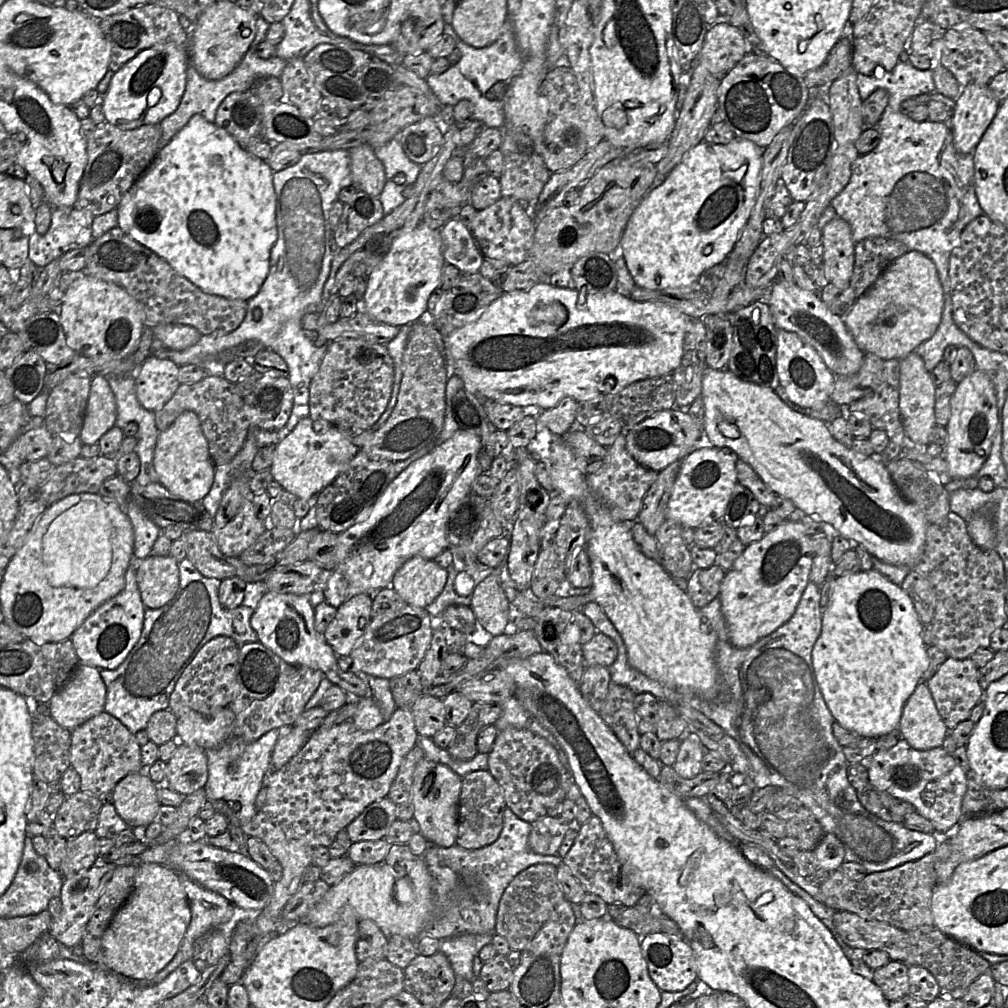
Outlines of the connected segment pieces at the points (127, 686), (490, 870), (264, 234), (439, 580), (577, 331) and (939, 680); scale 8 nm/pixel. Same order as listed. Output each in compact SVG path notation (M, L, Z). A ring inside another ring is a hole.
M187 557L179 562L179 575L179 587L174 597L161 608L145 609L140 638L126 659L116 669L99 669L107 689L104 711L120 720L133 734L142 729L146 730L149 718L154 712L169 709L170 695L177 680L209 640L216 636L229 636L239 646L258 641L258 636L250 624L254 609L243 604L234 609L224 608L218 598L220 580L203 576Z
M505 807L502 831L492 844L478 849L464 849L458 845L440 847L428 844L422 856L432 876L434 912L426 927L426 934L439 940L462 934L495 933L499 902L506 887L521 871L536 864L558 867L563 859L556 855L533 852L528 838L532 825ZM471 887L484 891L484 899L476 901Z
M195 114L159 151L150 167L123 196L116 208L118 210L118 227L134 241L166 260L179 275L187 278L203 292L227 299L248 301L259 292L268 275L271 248L277 241L276 194L272 182L273 173L266 161L240 147L228 132L215 123L208 122L202 115Z
M419 556L405 561L395 572L391 587L412 607L425 608L442 592L447 570Z
M545 279L544 281L541 281L537 284L535 284L534 286L532 286L531 288L529 288L527 290L516 290L516 291L512 291L512 292L504 292L498 299L493 301L487 307L487 309L484 311L484 313L476 321L469 323L469 324L463 326L462 328L455 330L451 335L449 335L448 337L445 337L445 348L449 352L451 357L453 358L454 374L458 375L462 379L465 389L468 390L469 392L471 392L472 394L474 394L475 396L481 397L482 399L485 399L485 400L494 401L497 403L509 403L509 404L512 404L515 406L519 406L521 408L528 406L528 405L536 405L536 406L540 407L542 410L548 410L548 409L553 408L555 405L557 405L558 402L561 399L563 399L564 397L572 397L576 401L587 400L587 399L597 398L597 397L605 397L605 395L607 395L607 394L619 392L620 390L622 390L623 388L625 388L626 386L630 385L633 382L648 379L648 378L659 377L659 376L666 375L669 373L672 374L672 372L679 366L679 364L681 362L681 358L682 358L682 354L683 354L684 339L690 328L692 319L697 319L697 318L691 318L688 315L681 312L680 310L678 310L677 308L667 305L667 304L657 303L657 302L653 302L653 301L636 302L636 301L632 300L630 297L626 297L626 296L619 294L617 291L611 291L611 292L607 292L607 293L591 293L591 292L579 292L575 288L574 289L559 288L559 287L550 285L547 282L547 280ZM554 302L560 302L567 309L568 318L564 324L555 325L555 324L551 324L551 323L536 322L533 319L532 311L536 307L541 306L541 305L549 305Z
M947 658L935 675L926 682L937 711L949 730L968 720L971 710L984 697L984 691L978 681L978 672L979 669L970 658L964 660Z

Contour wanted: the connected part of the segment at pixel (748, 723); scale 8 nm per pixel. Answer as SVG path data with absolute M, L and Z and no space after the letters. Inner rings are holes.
M812 581L808 582L793 616L785 624L754 645L743 649L734 647L729 641L719 597L699 609L701 616L717 636L715 663L718 670L718 694L711 700L704 699L689 689L668 688L632 668L628 663L627 649L622 636L600 605L595 601L588 602L581 608L581 612L590 619L597 632L611 638L617 646L617 658L608 668L612 684L626 686L636 695L649 693L659 701L672 705L689 705L721 727L746 754L751 766L750 774L757 789L767 785L775 786L802 802L816 817L824 832L834 834L842 843L844 862L861 864L870 874L918 860L937 847L940 841L937 834L909 830L902 823L884 821L867 811L858 800L857 791L848 781L849 763L842 746L833 734L832 725L835 720L822 697L812 664L812 649L821 633L823 614L820 606L820 587Z

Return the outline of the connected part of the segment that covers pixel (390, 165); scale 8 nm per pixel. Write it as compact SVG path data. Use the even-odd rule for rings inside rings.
M394 138L382 146L375 147L374 153L384 166L387 180L392 180L397 173L402 172L410 173L410 185L415 183L421 168L406 156L397 139Z

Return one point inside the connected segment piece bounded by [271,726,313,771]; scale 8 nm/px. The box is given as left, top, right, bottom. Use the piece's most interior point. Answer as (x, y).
(292, 739)

